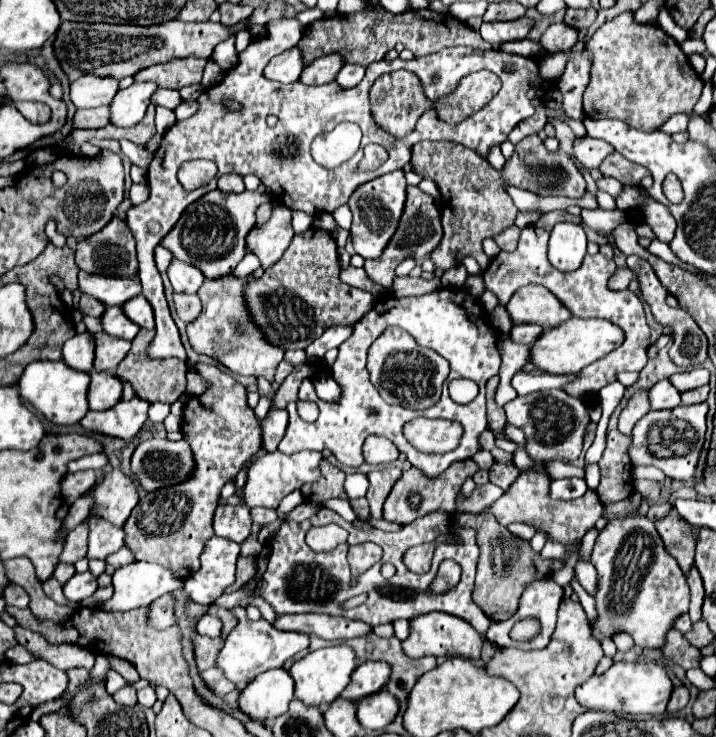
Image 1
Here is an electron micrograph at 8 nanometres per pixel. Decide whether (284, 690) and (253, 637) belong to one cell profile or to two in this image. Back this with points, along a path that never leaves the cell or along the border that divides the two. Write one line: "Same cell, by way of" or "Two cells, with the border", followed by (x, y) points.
Two cells, with the border (242, 687), (245, 686), (247, 683), (254, 681), (254, 678), (262, 674), (262, 672), (267, 672), (268, 670), (278, 669), (282, 667)

